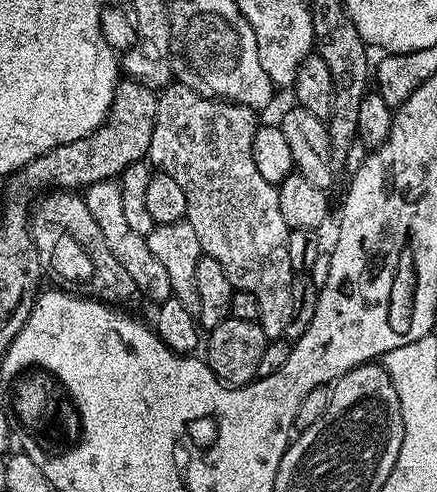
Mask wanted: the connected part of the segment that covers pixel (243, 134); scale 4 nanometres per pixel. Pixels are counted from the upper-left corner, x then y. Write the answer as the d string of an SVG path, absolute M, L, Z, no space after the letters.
M171 85L158 95L156 125L152 129L149 162L161 169L180 189L184 189L186 202L185 222L196 229L202 253L216 257L228 273L228 281L244 293L252 293L260 305L258 319L267 340L281 339L284 324L288 322L288 312L292 306L292 281L296 278L294 266L288 261L286 242L290 240L291 228L287 227L280 214L280 197L275 184L264 181L252 161L252 139L260 126L255 108L245 107L220 99L209 99L192 89L181 85Z

